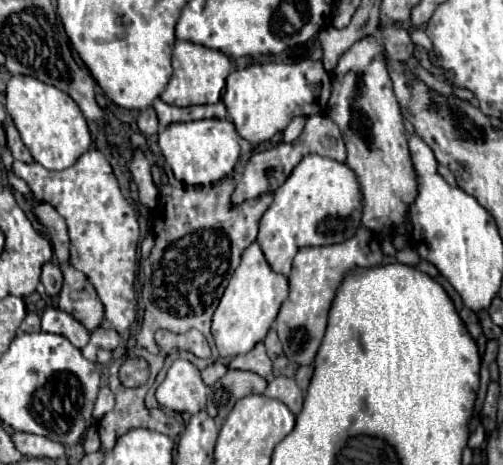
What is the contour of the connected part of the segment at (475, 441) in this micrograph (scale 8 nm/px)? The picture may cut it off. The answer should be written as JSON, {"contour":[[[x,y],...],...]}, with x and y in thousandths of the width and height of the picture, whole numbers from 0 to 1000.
{"contour":[[[954,910],[946,925],[934,935],[930,944],[930,959],[936,966],[946,966],[950,961],[956,961],[966,944],[966,927],[960,918],[960,914]]]}

